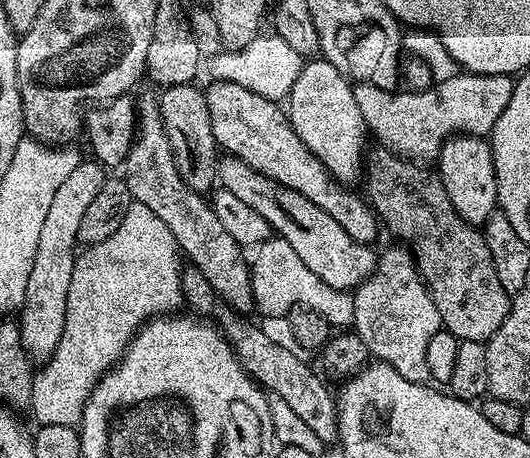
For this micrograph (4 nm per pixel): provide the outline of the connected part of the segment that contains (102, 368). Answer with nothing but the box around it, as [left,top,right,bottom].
[30,200,184,426]

